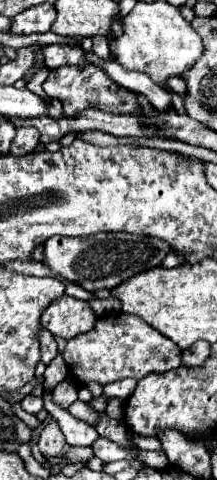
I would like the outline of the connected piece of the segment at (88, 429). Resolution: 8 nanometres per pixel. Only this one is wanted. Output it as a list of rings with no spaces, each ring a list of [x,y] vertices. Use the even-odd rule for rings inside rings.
[[[51,392],[43,395],[43,401],[45,401],[45,409],[49,411],[49,415],[57,419],[57,423],[59,423],[59,427],[61,427],[61,431],[63,431],[69,445],[85,447],[85,445],[91,445],[99,437],[97,431],[89,423],[73,417],[65,409],[59,409],[59,405],[53,403]]]

